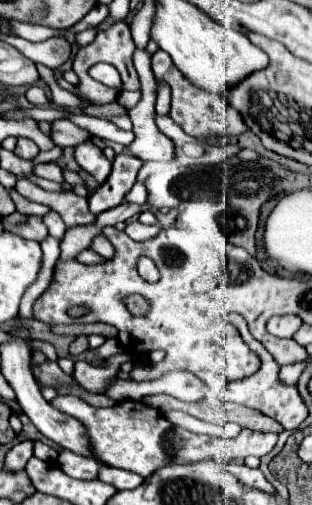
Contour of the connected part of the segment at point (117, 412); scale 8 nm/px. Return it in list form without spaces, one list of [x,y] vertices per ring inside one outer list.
[[[69,394],[69,396],[57,396],[55,400],[51,400],[51,406],[61,410],[63,414],[77,418],[85,426],[91,452],[101,462],[105,462],[107,466],[137,472],[143,478],[153,474],[157,468],[173,464],[173,462],[193,464],[199,460],[215,460],[217,464],[223,464],[229,460],[239,460],[248,456],[261,458],[273,450],[273,434],[251,432],[249,428],[243,428],[241,434],[231,440],[201,436],[201,434],[173,425],[155,408],[149,408],[133,400],[123,400],[121,404],[109,406],[109,408],[95,408],[83,402],[81,398]]]

